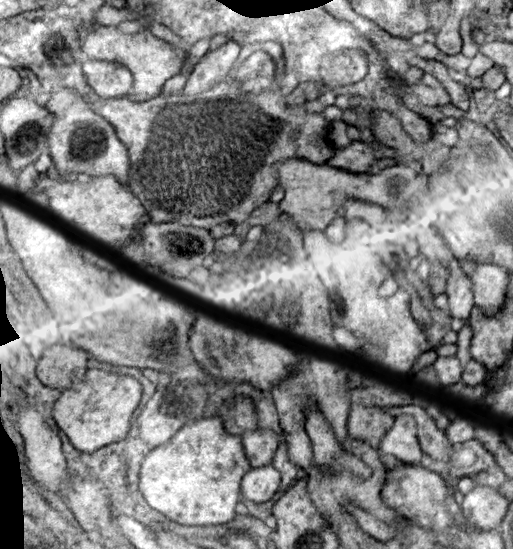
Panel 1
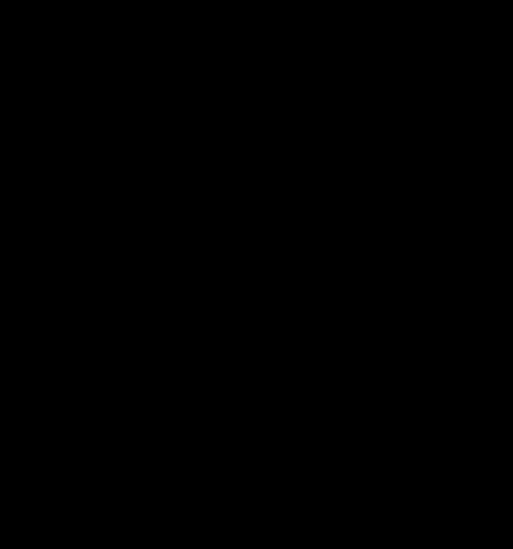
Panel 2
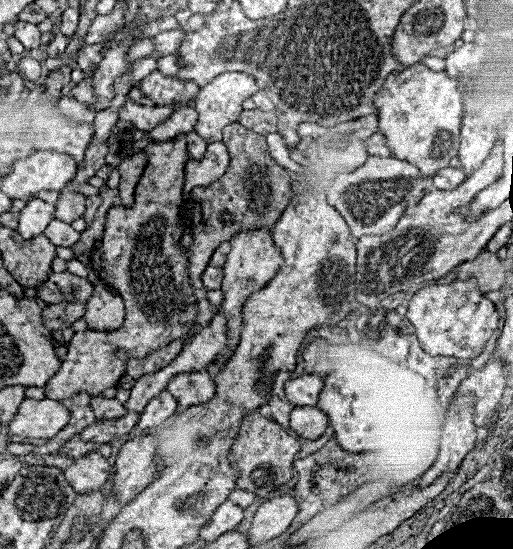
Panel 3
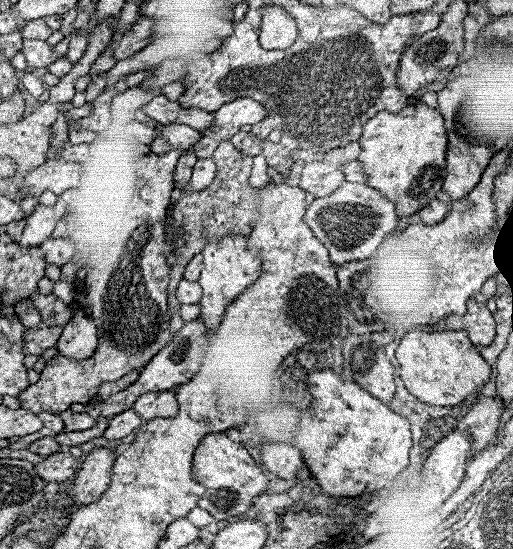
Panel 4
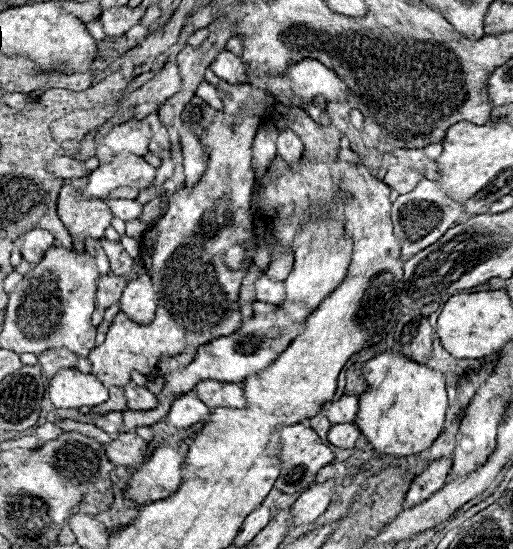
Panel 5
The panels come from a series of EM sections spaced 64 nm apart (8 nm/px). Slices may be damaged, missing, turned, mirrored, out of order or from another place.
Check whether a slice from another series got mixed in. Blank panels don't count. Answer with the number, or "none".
none

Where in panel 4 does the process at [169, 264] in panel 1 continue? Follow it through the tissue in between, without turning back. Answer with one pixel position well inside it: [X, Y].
[321, 177]

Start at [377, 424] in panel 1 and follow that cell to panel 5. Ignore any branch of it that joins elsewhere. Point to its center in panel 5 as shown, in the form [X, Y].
[218, 394]

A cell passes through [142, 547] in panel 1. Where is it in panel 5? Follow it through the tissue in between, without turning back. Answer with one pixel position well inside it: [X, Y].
[434, 478]

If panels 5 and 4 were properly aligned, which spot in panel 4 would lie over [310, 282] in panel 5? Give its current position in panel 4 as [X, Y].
[222, 275]

